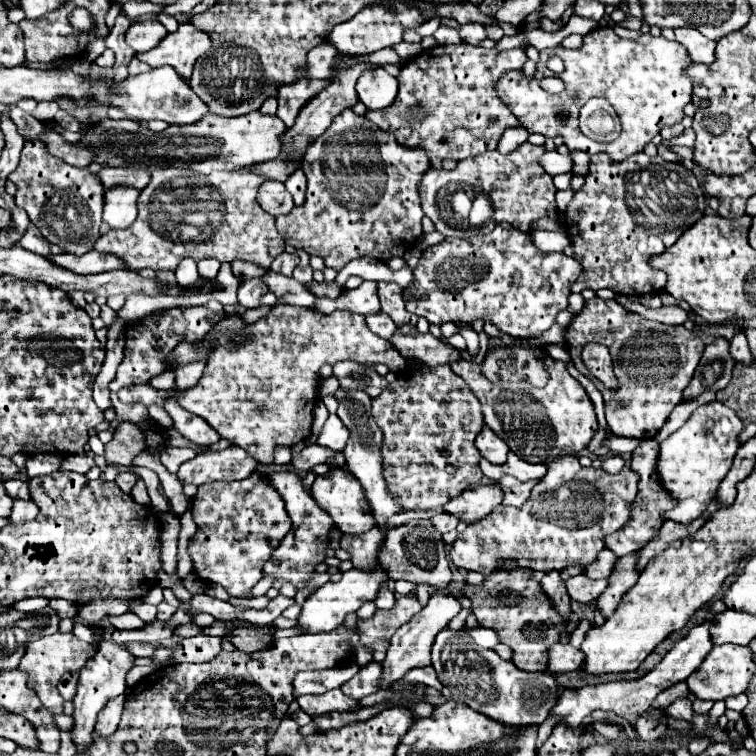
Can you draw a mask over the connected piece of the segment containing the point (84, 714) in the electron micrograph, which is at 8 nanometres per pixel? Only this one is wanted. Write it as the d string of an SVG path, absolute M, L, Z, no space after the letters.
M102 641L96 649L96 655L90 657L90 661L86 661L84 669L80 671L80 679L78 679L78 693L74 697L74 727L72 727L72 739L78 747L78 753L86 751L86 747L94 741L92 739L92 731L96 725L96 715L102 709L102 705L106 705L106 701L110 697L116 697L120 693L126 691L126 675L128 671L134 667L136 657L124 647L118 645L114 641Z

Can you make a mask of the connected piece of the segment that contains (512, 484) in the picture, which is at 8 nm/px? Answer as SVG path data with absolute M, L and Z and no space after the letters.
M502 477L502 481L500 481L500 485L502 485L502 489L506 489L506 497L504 497L504 505L512 505L512 507L522 507L526 501L528 501L528 497L530 497L530 491L532 491L532 487L538 483L538 479L536 481L526 481L526 483L520 483L518 479L514 479L514 477Z

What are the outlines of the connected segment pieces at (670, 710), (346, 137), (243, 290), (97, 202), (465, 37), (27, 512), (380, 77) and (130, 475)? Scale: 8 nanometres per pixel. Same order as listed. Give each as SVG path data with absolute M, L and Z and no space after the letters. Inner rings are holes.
M682 697L682 699L676 699L672 705L660 709L662 715L670 715L674 719L686 719L686 721L692 721L694 717L694 711L692 711L692 703L688 697Z
M346 109L346 113L340 113L334 119L334 125L330 125L330 129L326 129L310 149L306 149L304 161L302 171L308 179L306 201L290 213L276 217L276 229L288 245L318 255L324 259L326 267L340 271L352 259L360 257L388 263L392 257L404 257L404 253L420 241L424 211L420 207L418 183L426 169L430 169L430 159L424 149L400 145L394 133L382 131L366 117L358 117L352 109Z
M256 277L256 279L246 279L240 283L240 289L238 289L238 303L248 307L248 309L254 309L254 307L260 307L260 297L268 291L266 283Z
M26 141L18 169L10 173L10 181L18 187L16 205L28 213L30 221L40 229L46 241L56 243L66 253L74 255L84 255L92 251L102 223L102 193L104 193L94 173L58 161L58 157L46 151L42 141ZM66 223L68 223L68 239L60 239L58 233L62 233Z
M466 23L460 29L460 37L462 37L462 41L466 41L470 45L480 45L486 39L486 25L482 25L482 23Z
M14 499L14 507L12 507L12 515L10 515L12 523L26 523L26 521L32 521L36 515L38 515L38 507L34 501Z
M382 67L374 71L362 73L356 85L360 101L368 109L386 109L388 105L394 103L398 95L398 81L396 77L388 75Z
M128 471L119 473L115 483L124 493L130 493L132 487L134 487L134 481L136 481L136 475L134 475L134 472Z

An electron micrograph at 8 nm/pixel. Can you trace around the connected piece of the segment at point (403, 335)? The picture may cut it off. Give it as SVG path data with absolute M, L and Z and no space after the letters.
M410 325L398 327L390 343L394 345L394 349L402 353L404 359L416 359L428 367L452 365L462 359L460 351L452 347L448 341L438 339L432 333L422 335L416 331L416 327L410 327Z

